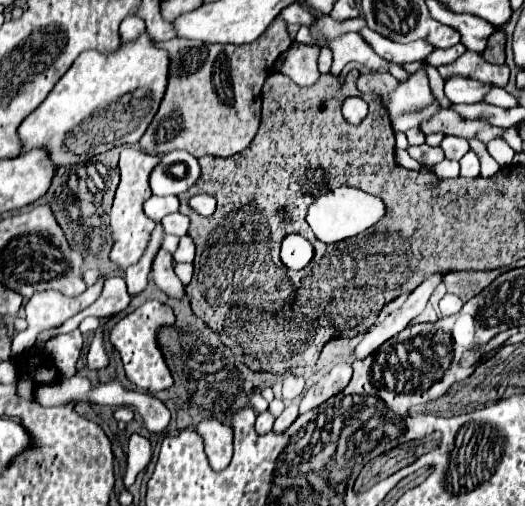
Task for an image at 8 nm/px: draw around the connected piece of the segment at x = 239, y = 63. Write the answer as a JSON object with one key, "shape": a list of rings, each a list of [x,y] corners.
{"shape":[[[281,18],[251,44],[205,44],[187,38],[159,42],[171,56],[171,74],[165,98],[155,114],[149,130],[141,136],[143,152],[163,156],[171,150],[187,150],[195,158],[201,156],[233,156],[245,150],[255,138],[261,122],[261,88],[273,72],[273,62],[287,50],[291,38]]]}

